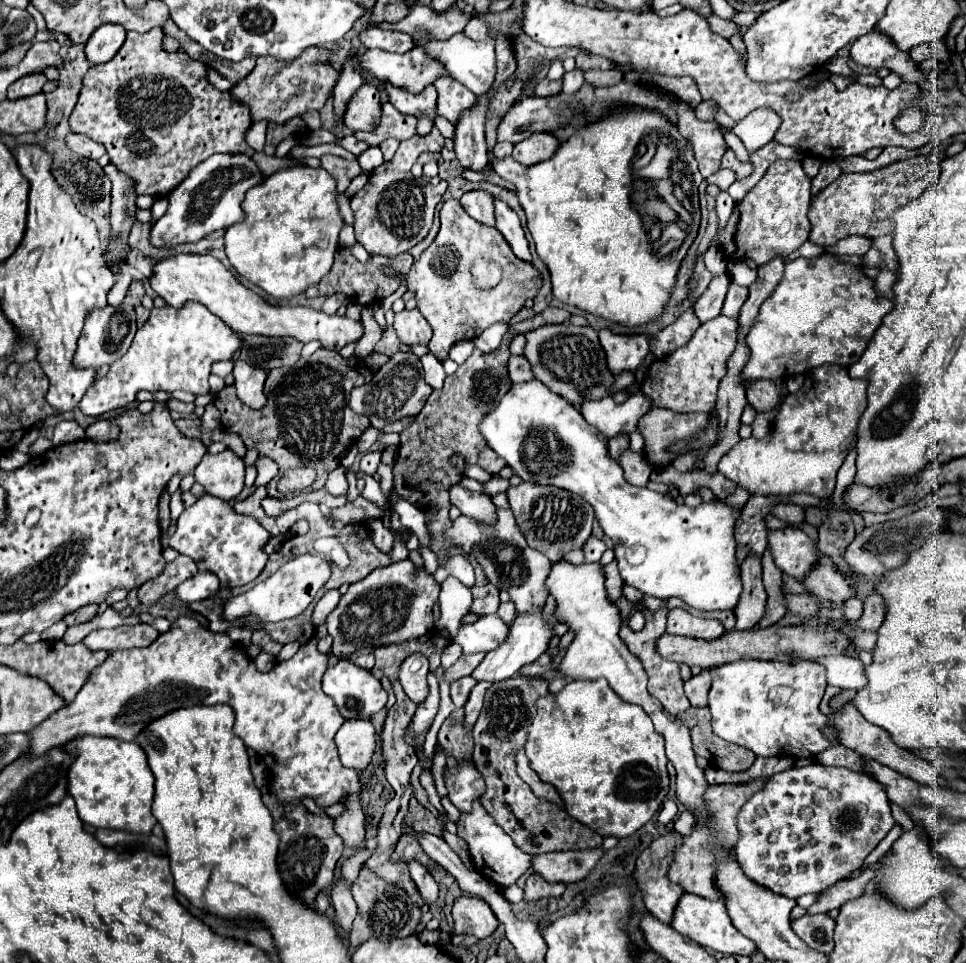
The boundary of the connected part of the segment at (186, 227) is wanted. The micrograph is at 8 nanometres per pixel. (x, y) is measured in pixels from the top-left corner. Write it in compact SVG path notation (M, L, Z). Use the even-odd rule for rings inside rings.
M216 154L198 164L182 182L168 194L168 210L152 226L150 242L154 246L176 246L182 242L198 242L210 232L228 228L245 219L241 208L246 190L258 186L266 176L256 162L246 154Z

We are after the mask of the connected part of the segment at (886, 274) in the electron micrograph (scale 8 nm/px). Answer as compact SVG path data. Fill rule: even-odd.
M886 269L881 270L879 275L875 278L875 289L878 293L889 300L894 300L894 293L892 286L896 281L896 273L888 271Z

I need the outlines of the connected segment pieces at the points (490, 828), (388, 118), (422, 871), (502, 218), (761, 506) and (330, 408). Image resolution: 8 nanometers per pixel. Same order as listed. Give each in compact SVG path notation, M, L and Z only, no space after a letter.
M476 800L476 804L472 804L472 812L460 814L460 820L456 826L458 826L458 836L464 838L470 846L470 856L474 860L474 868L488 880L496 882L498 886L512 886L532 866L532 856L528 856L526 852L520 852L520 848L516 848L512 838L496 824L496 820L492 820L492 816L488 816L488 812L480 804L480 800Z
M386 102L382 106L382 120L378 128L374 132L356 132L354 136L362 142L368 142L370 146L380 146L380 142L386 138L408 140L414 134L416 134L416 118L396 112L396 108L390 102Z
M412 862L408 866L410 866L410 876L412 876L414 884L418 886L418 892L422 894L426 904L428 906L436 904L438 902L438 884L434 882L432 874L422 864L418 864L418 862Z
M494 198L494 214L496 214L496 230L508 240L508 244L514 250L514 254L520 260L530 262L528 240L524 236L524 230L522 230L518 214L508 204L504 204L502 200L496 200L496 198Z
M750 496L742 506L740 518L736 520L734 540L736 540L736 560L744 562L746 556L762 556L766 550L766 532L762 518L770 514L770 508L776 502L770 502L766 496Z
M318 348L312 356L308 356L306 360L300 360L290 370L282 368L282 370L268 372L268 378L264 382L264 394L268 400L266 400L264 408L254 410L254 408L248 408L246 404L242 404L236 396L234 386L224 386L214 396L214 406L220 410L222 426L228 432L240 434L246 448L256 448L260 452L260 456L268 456L280 466L280 474L270 482L270 492L272 492L272 496L282 496L282 492L276 490L276 482L282 478L284 472L288 472L292 468L314 468L316 480L314 480L312 488L316 488L316 490L324 488L326 476L340 464L342 452L348 450L360 438L360 434L370 426L368 416L356 414L348 408L350 390L356 386L362 386L370 380L372 380L372 370L368 366L360 364L360 360L352 358L352 366L350 366L350 362L346 358L342 358L338 352L332 352L328 348Z

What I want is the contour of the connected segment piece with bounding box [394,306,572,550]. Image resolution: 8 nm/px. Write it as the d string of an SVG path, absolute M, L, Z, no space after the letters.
M548 306L544 312L510 326L508 332L504 334L498 350L494 350L490 354L474 350L472 356L462 366L458 366L458 370L452 376L446 376L444 388L434 390L430 394L430 398L426 400L416 422L410 424L406 430L402 430L400 450L398 450L398 458L394 464L394 490L398 492L400 498L408 500L410 504L414 504L420 510L424 510L426 506L432 506L432 504L438 508L438 514L434 516L432 524L428 524L428 528L440 542L444 542L444 550L450 548L450 542L446 538L446 528L452 526L452 520L449 517L451 504L448 489L460 480L460 476L454 474L454 470L450 468L448 458L454 452L458 452L466 458L466 462L482 466L490 474L498 474L506 466L506 462L500 460L496 456L496 452L492 452L486 446L486 442L482 440L482 436L478 432L478 422L490 408L496 406L496 400L500 400L512 384L508 378L508 370L506 370L506 360L510 356L508 346L510 346L512 338L516 334L526 334L526 332L538 328L540 324L568 322L570 316L572 314L564 308Z

